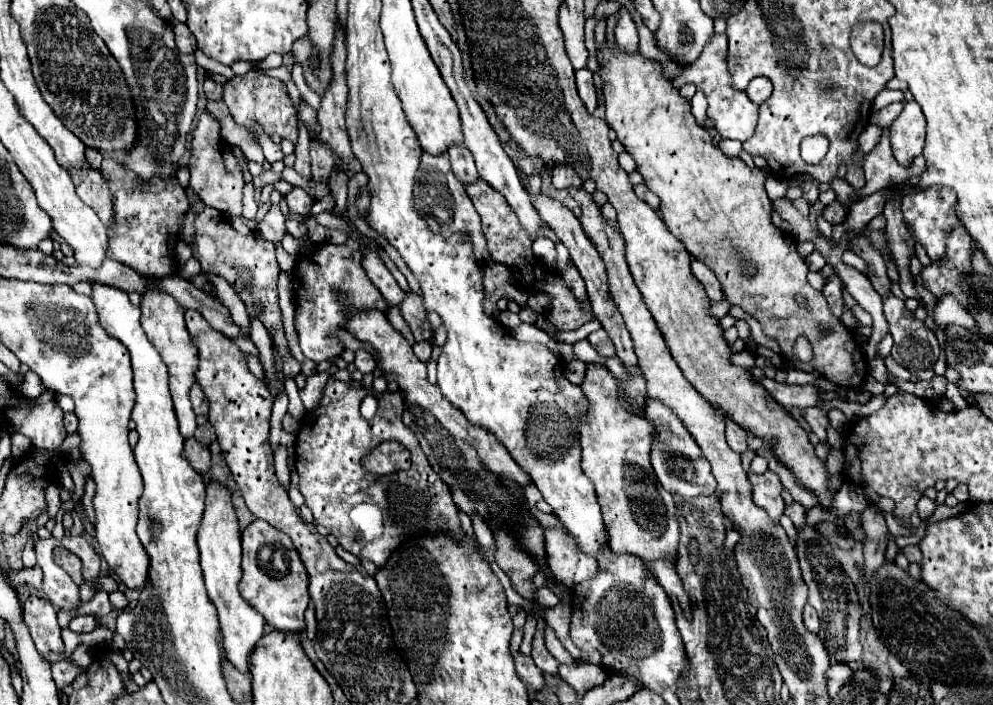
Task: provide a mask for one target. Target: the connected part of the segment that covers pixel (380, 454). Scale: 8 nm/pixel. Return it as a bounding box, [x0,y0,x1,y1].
[363,442,411,474]

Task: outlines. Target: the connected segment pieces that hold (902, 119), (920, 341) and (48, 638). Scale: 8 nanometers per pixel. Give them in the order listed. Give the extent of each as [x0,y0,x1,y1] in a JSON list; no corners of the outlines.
[[891,100,925,168],[883,294,939,380],[23,594,63,656]]

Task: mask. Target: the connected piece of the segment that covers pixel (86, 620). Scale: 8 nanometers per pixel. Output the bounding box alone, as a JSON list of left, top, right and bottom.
[69,616,95,634]

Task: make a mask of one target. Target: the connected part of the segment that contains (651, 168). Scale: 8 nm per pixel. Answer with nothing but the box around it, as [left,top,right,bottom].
[597,44,867,388]

